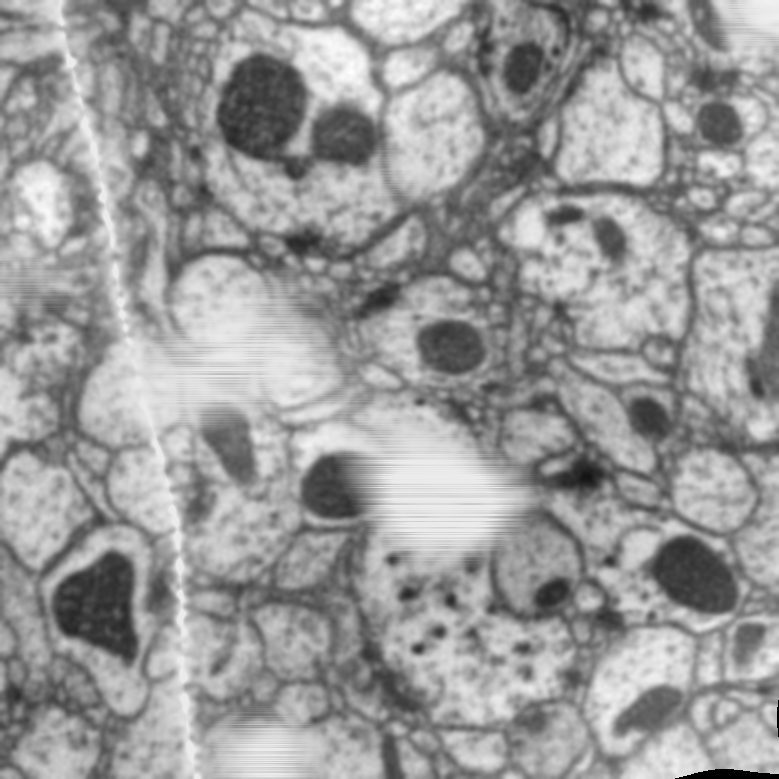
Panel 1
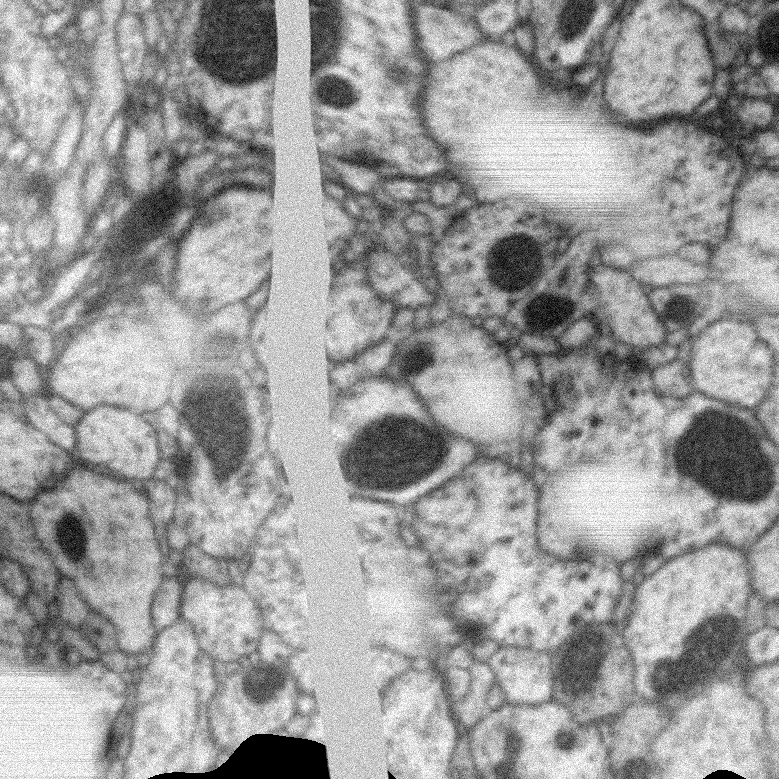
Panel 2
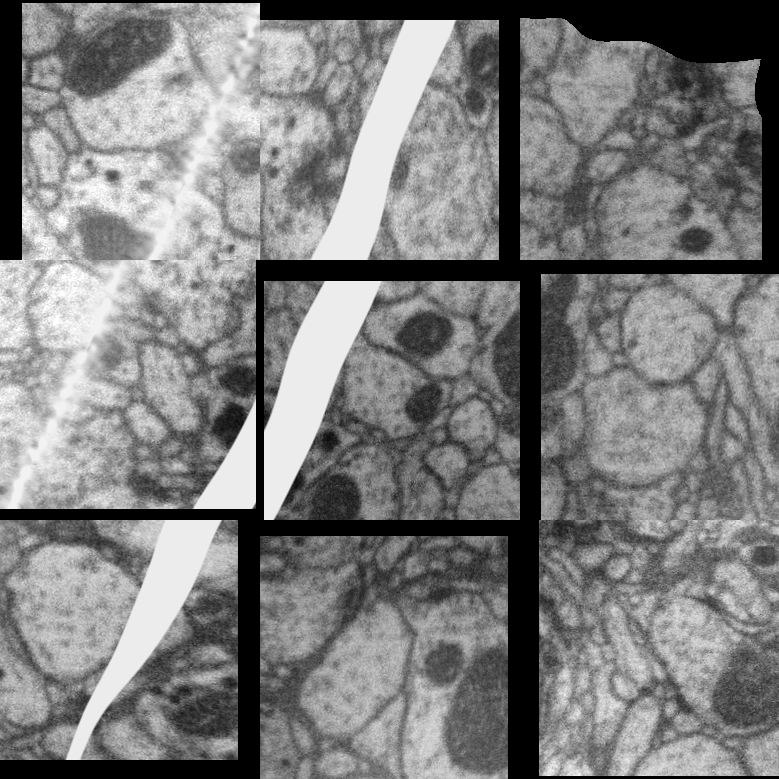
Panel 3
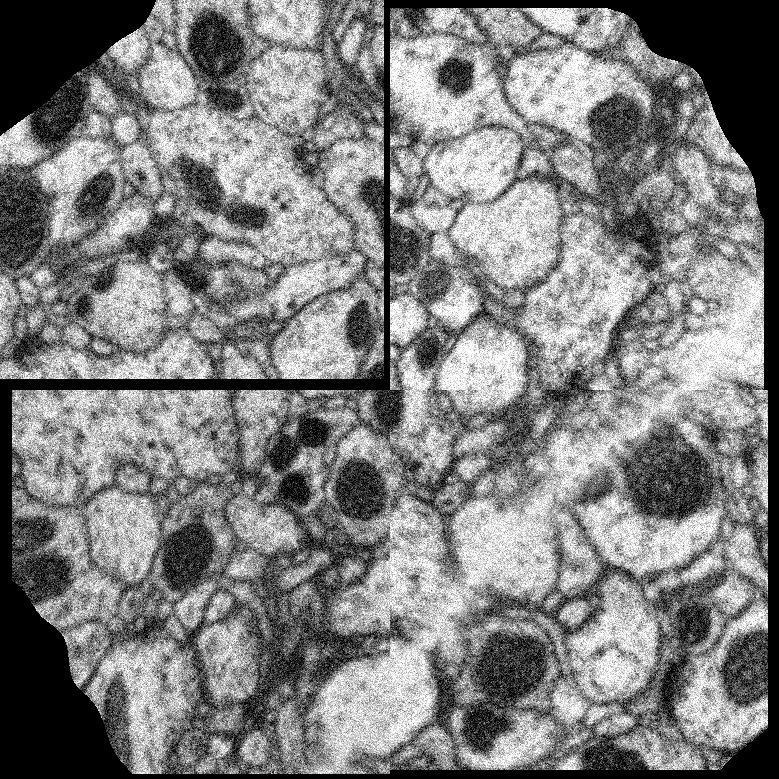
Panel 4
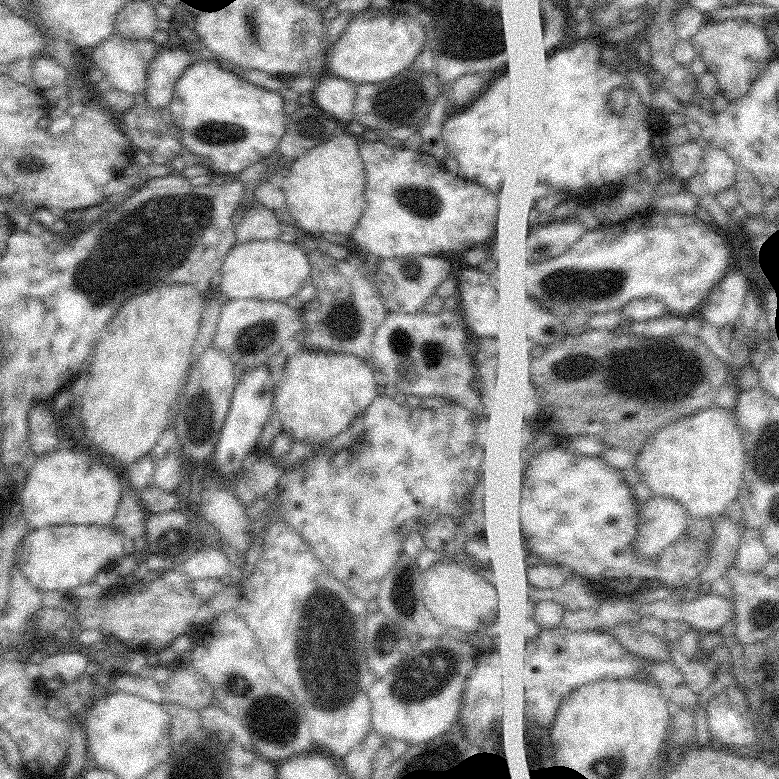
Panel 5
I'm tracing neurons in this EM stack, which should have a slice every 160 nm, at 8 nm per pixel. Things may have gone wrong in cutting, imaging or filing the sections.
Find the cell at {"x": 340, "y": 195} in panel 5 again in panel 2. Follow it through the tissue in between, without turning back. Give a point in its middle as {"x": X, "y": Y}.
{"x": 485, "y": 99}

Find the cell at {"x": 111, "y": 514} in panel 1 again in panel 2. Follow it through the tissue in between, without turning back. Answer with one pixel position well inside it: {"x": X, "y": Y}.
{"x": 62, "y": 435}

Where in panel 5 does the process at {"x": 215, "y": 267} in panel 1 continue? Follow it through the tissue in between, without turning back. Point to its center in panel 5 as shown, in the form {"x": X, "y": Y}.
{"x": 269, "y": 267}

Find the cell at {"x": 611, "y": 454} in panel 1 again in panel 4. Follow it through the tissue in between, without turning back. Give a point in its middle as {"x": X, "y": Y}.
{"x": 270, "y": 529}

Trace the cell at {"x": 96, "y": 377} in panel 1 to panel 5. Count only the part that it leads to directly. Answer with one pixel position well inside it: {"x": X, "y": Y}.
{"x": 136, "y": 374}

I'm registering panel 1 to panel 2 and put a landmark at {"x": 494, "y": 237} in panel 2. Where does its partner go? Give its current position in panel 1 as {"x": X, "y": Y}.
{"x": 430, "y": 320}

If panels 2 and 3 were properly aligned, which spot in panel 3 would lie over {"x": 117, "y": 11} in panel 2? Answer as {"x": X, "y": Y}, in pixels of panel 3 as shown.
{"x": 623, "y": 713}

